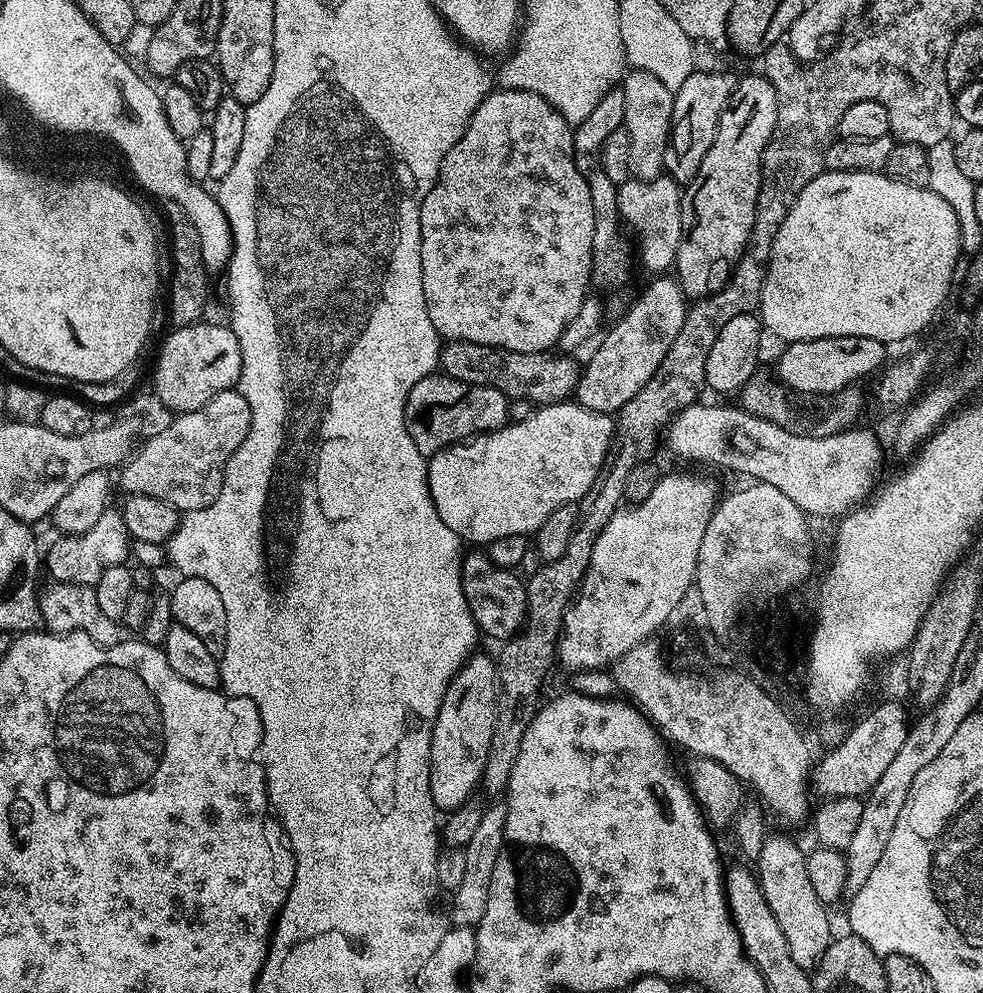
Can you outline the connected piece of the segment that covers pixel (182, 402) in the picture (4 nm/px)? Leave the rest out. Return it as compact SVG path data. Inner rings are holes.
M201 322L173 327L156 356L156 369L152 372L154 395L173 414L193 412L218 394L237 387L242 370L242 350L231 327L224 324Z

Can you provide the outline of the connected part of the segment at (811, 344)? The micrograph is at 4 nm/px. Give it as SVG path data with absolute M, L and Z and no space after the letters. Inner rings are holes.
M857 336L793 340L785 348L788 349L781 354L780 361L776 364L775 375L785 389L805 396L831 398L843 388L860 382L856 380L862 379L870 372L879 373L889 359L889 349L881 340Z

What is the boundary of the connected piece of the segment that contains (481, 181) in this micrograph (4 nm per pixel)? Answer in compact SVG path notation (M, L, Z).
M500 88L488 93L474 110L462 138L446 154L438 170L438 178L426 194L420 211L420 249L422 250L422 294L426 294L426 310L434 330L445 341L461 340L478 342L478 346L494 346L502 350L519 352L546 352L555 349L560 343L560 335L574 322L582 310L585 300L589 299L592 281L592 243L594 242L594 222L596 211L590 198L590 186L584 173L578 170L572 157L572 134L574 128L568 121L538 94L530 90Z

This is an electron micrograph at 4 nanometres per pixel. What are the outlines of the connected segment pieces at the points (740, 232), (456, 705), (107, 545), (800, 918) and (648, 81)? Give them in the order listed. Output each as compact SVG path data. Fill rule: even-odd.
M762 74L740 76L718 122L718 134L696 177L686 185L682 200L686 231L676 255L674 275L685 297L713 296L732 277L738 258L754 226L756 199L760 193L760 157L778 122L778 98L774 86Z
M469 655L466 663L454 674L442 706L436 710L436 718L430 724L428 753L430 754L430 784L428 795L434 798L437 809L451 810L460 808L473 799L472 792L484 779L486 758L490 754L490 738L494 738L494 718L496 717L496 662L490 655Z
M105 510L102 518L98 518L98 522L94 522L94 526L90 526L90 530L82 534L77 536L64 534L56 539L60 540L54 541L49 546L48 552L46 548L42 564L46 572L48 568L49 574L52 575L51 579L61 584L94 586L107 568L124 564L130 556L130 537L124 519L116 510Z
M769 835L760 856L754 861L754 871L766 898L766 906L770 906L770 914L774 914L786 937L786 946L790 946L790 958L794 958L804 972L811 973L822 962L822 954L826 954L832 944L834 931L832 920L828 917L829 909L820 901L810 883L805 849L800 849L788 836Z
M632 68L625 71L622 87L626 98L624 128L630 138L630 170L638 180L653 180L664 172L664 151L672 129L673 89L666 87L654 74Z

